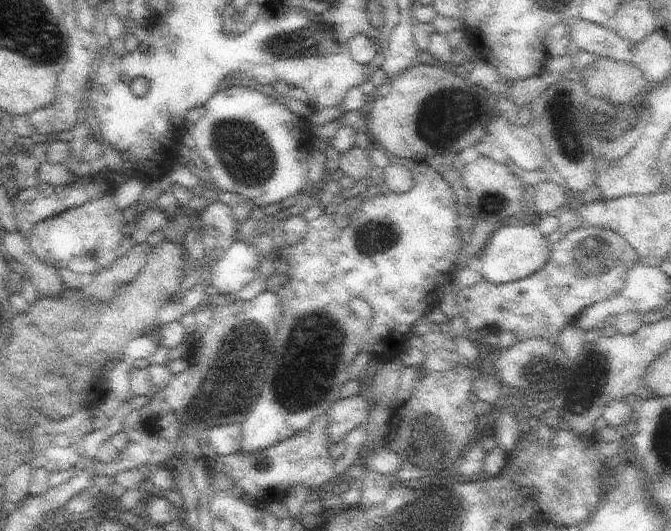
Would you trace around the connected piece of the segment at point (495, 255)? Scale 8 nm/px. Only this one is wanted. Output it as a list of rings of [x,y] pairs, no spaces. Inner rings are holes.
[[[521,222],[501,224],[491,236],[485,252],[479,256],[483,262],[481,274],[491,284],[507,284],[519,278],[529,278],[549,262],[551,250],[553,250],[553,240],[543,236],[537,230],[537,224],[521,224]]]

